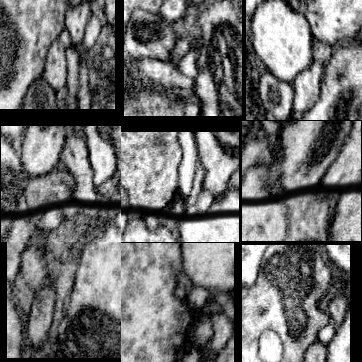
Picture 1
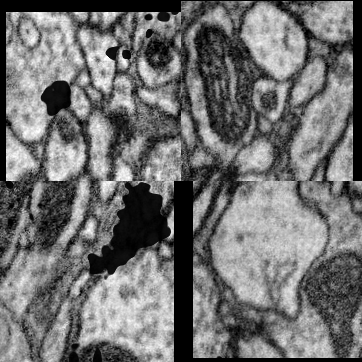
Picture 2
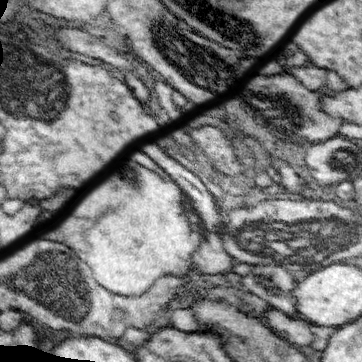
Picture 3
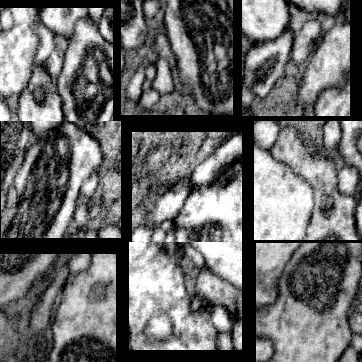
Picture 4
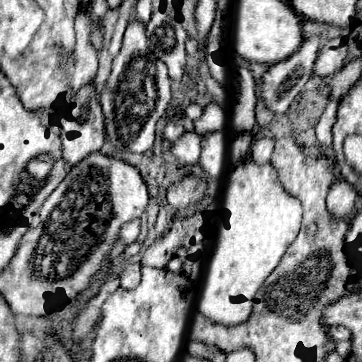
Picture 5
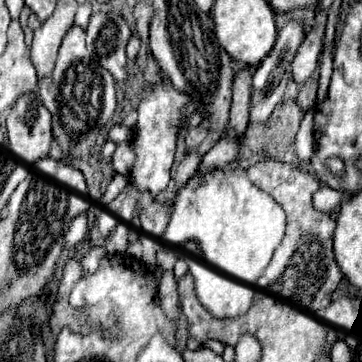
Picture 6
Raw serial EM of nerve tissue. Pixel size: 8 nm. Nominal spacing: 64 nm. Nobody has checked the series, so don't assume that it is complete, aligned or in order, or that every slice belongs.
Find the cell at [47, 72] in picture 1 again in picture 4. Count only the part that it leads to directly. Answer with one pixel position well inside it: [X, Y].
[56, 60]

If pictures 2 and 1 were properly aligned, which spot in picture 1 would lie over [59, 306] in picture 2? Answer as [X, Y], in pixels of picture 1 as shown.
[49, 266]

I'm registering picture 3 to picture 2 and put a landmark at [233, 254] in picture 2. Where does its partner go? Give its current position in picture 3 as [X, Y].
[119, 185]

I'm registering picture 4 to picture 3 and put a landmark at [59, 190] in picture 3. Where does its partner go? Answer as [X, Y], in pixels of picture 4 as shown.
[199, 299]

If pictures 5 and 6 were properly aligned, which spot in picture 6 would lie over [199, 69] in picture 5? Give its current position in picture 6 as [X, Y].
[144, 67]

